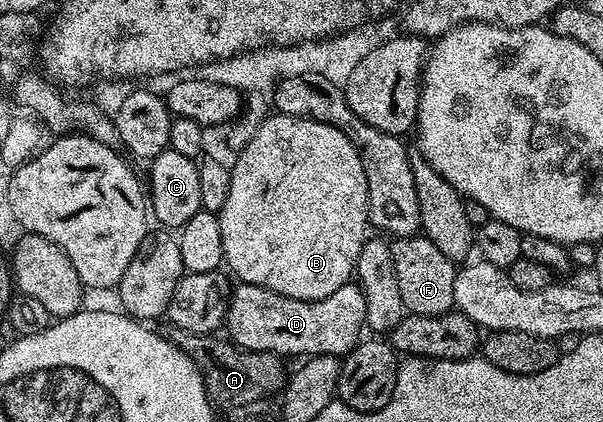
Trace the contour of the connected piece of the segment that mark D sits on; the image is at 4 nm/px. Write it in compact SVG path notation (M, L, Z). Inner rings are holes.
M351 281L323 299L293 299L251 283L238 283L230 292L230 308L224 324L229 342L244 351L267 351L273 355L337 355L345 357L363 338L366 327L366 298L357 282Z

